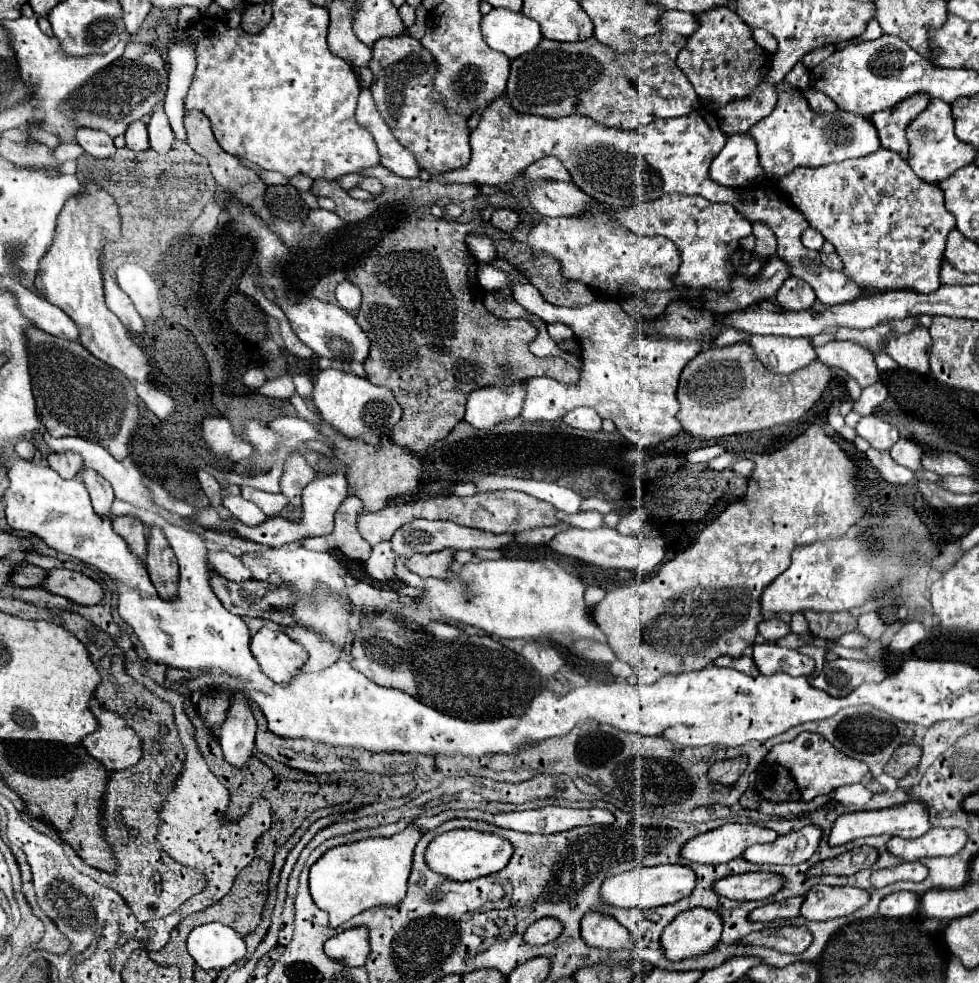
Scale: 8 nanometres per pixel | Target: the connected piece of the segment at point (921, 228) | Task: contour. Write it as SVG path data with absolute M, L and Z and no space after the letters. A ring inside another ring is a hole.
M876 150L864 158L844 160L820 168L796 168L792 174L780 178L782 192L798 206L808 224L816 228L826 242L834 244L836 254L844 262L844 274L858 284L864 296L878 294L892 288L914 288L916 292L932 294L938 290L940 258L948 232L954 228L954 218L944 208L944 194L936 184L922 182L908 162L892 150Z

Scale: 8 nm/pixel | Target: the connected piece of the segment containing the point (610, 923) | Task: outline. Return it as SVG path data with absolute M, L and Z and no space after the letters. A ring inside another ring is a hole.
M598 912L584 916L582 940L592 948L608 950L608 952L634 948L634 940L628 934L628 930L624 930L624 926L620 926L614 918L602 916Z

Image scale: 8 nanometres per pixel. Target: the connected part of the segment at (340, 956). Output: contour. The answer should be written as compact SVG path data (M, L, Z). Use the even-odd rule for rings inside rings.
M356 928L340 932L324 944L324 952L328 958L346 966L364 966L368 958L368 930Z

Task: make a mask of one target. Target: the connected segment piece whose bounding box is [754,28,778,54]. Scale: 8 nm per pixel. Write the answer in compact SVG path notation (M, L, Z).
M756 28L756 30L754 30L754 38L756 38L756 42L760 42L760 46L764 46L764 50L768 50L768 52L772 52L772 54L778 50L776 38L774 38L772 34L768 34L766 30Z

